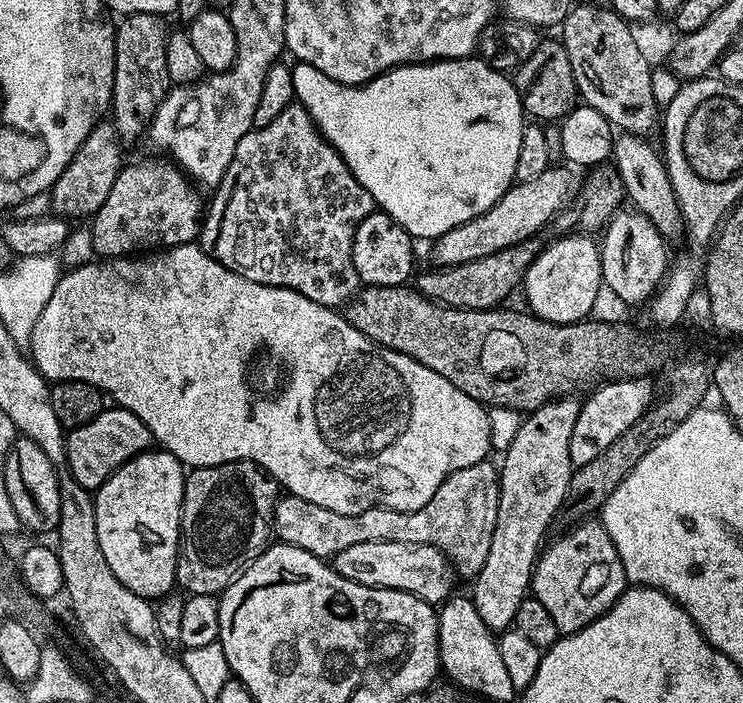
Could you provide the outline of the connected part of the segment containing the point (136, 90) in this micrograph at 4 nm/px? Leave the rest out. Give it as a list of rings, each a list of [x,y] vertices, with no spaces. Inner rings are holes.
[[[134,14],[123,17],[115,25],[114,86],[110,119],[116,128],[118,138],[125,145],[132,144],[148,131],[158,106],[163,102],[170,88],[166,74],[166,46],[169,25],[165,17],[158,14]],[[120,23],[120,24],[119,24]]]

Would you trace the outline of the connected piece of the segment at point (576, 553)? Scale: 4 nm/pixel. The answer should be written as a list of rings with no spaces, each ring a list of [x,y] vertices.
[[[589,518],[569,527],[550,544],[537,559],[530,592],[535,600],[546,606],[560,633],[577,632],[616,605],[624,589],[629,587],[626,570],[599,519]]]

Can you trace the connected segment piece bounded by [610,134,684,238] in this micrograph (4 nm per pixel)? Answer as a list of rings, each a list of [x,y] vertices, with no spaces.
[[[620,134],[613,139],[611,163],[614,165],[620,181],[624,183],[624,194],[627,203],[635,211],[640,212],[665,238],[681,235],[684,232],[682,210],[678,206],[678,198],[674,198],[674,186],[670,186],[670,176],[664,165],[663,155],[648,145],[643,136]]]

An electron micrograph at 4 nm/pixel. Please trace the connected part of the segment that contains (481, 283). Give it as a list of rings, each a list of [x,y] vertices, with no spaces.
[[[524,240],[520,244],[510,246],[501,252],[484,256],[470,262],[460,265],[450,265],[431,268],[422,273],[420,271],[415,275],[414,286],[418,292],[429,300],[434,300],[436,303],[444,304],[448,308],[458,309],[490,309],[499,307],[511,294],[512,290],[521,285],[526,270],[532,265],[532,259],[535,258],[538,251],[537,245],[532,240]]]

